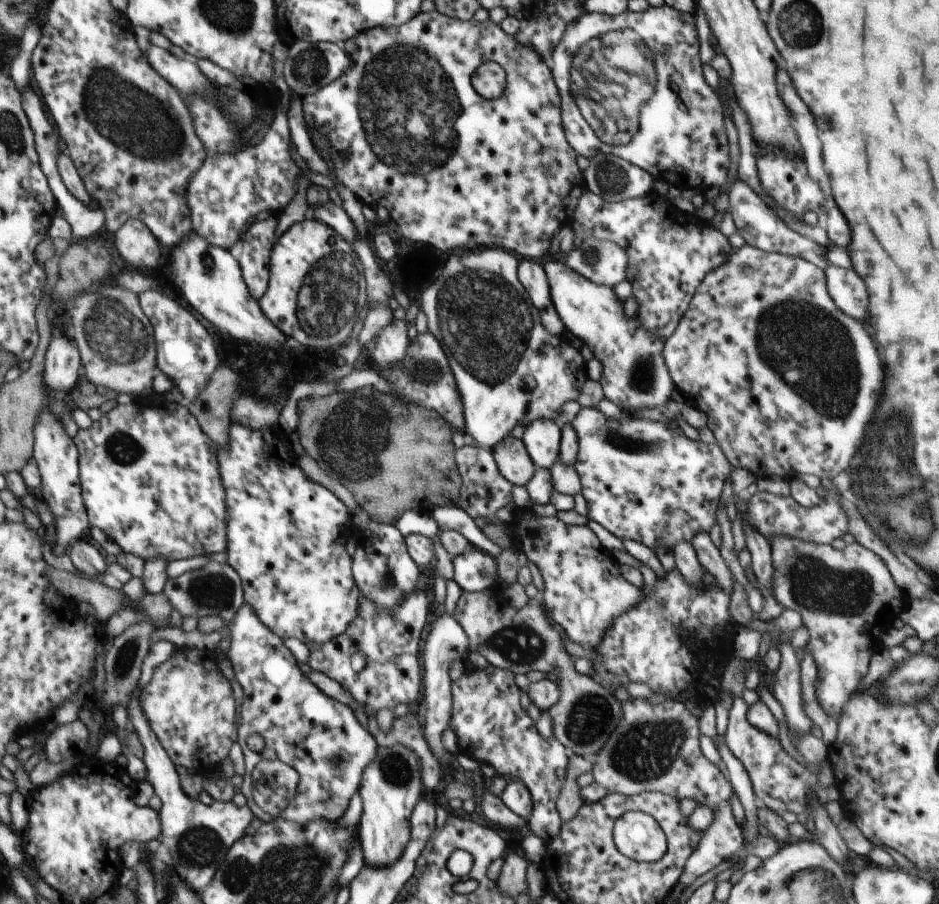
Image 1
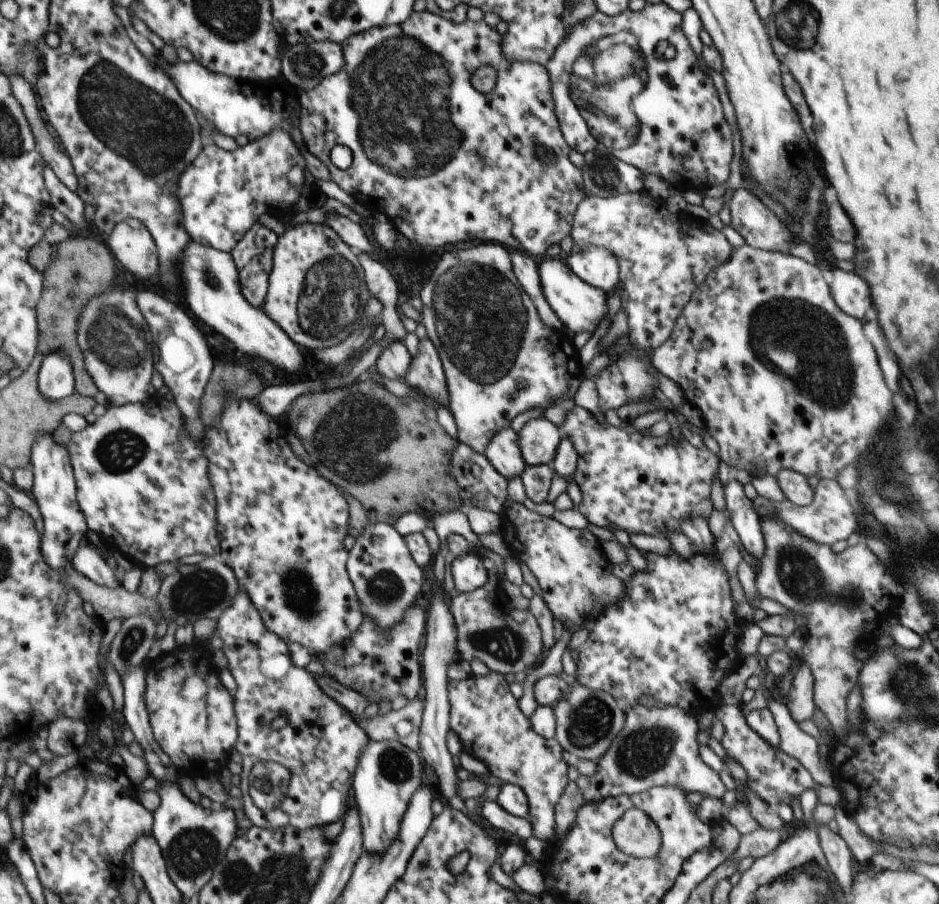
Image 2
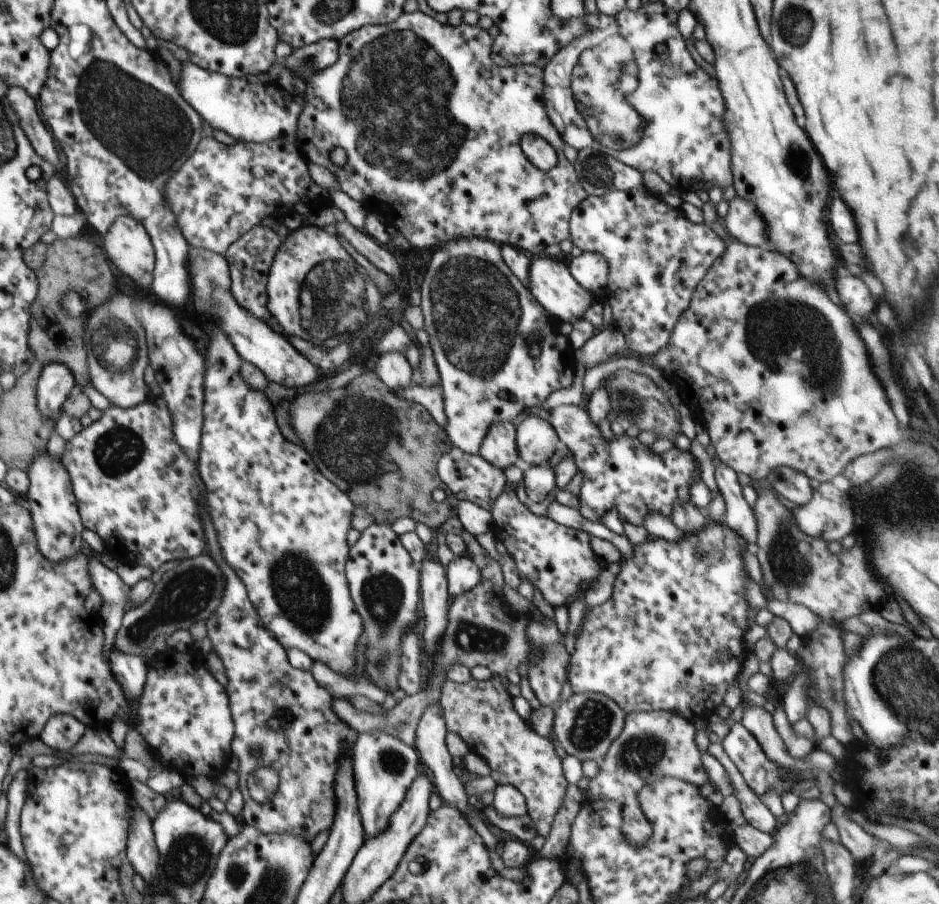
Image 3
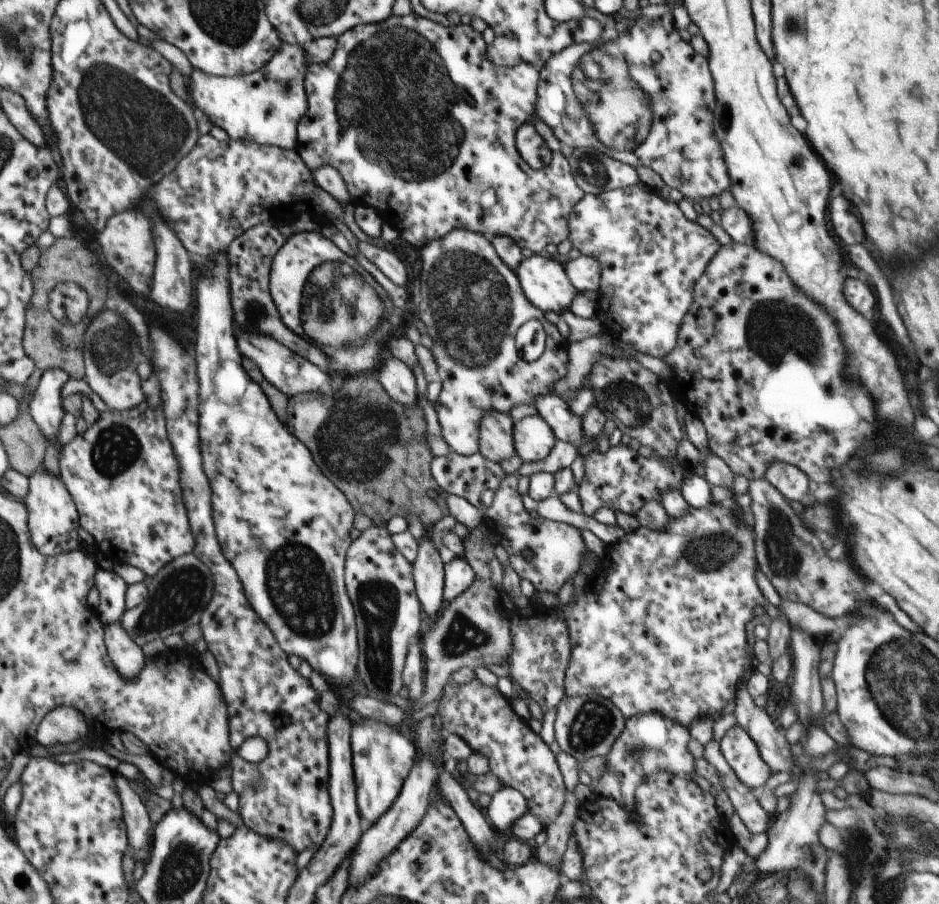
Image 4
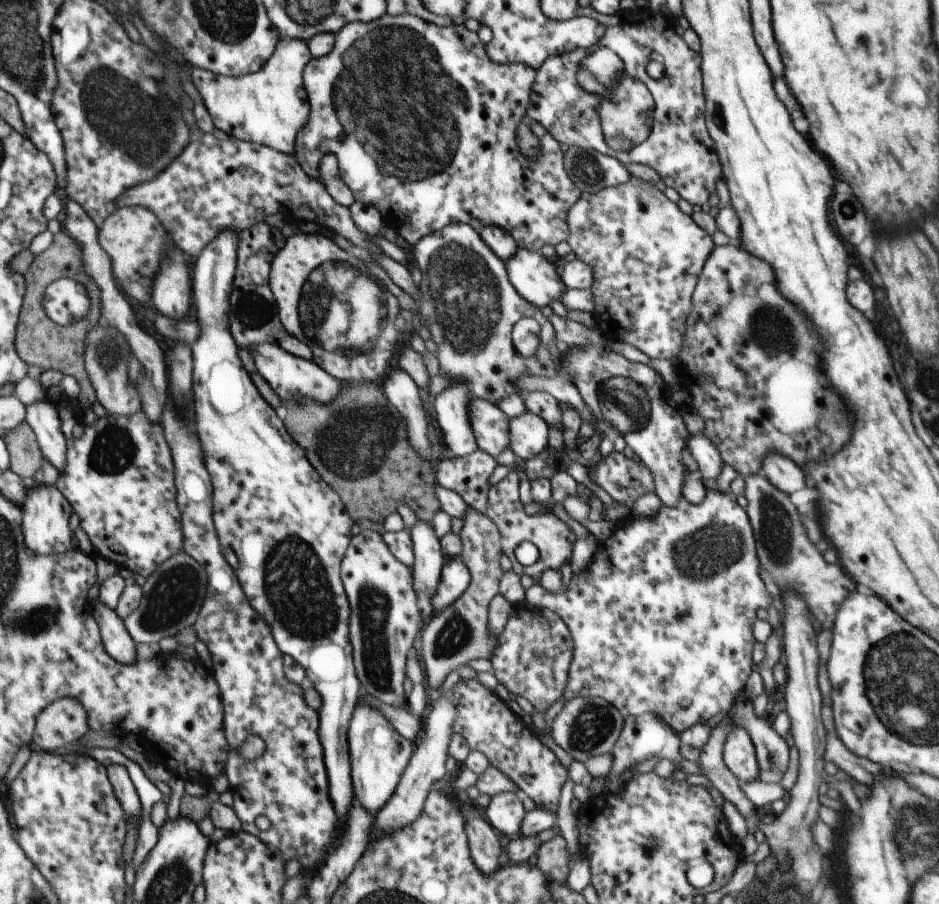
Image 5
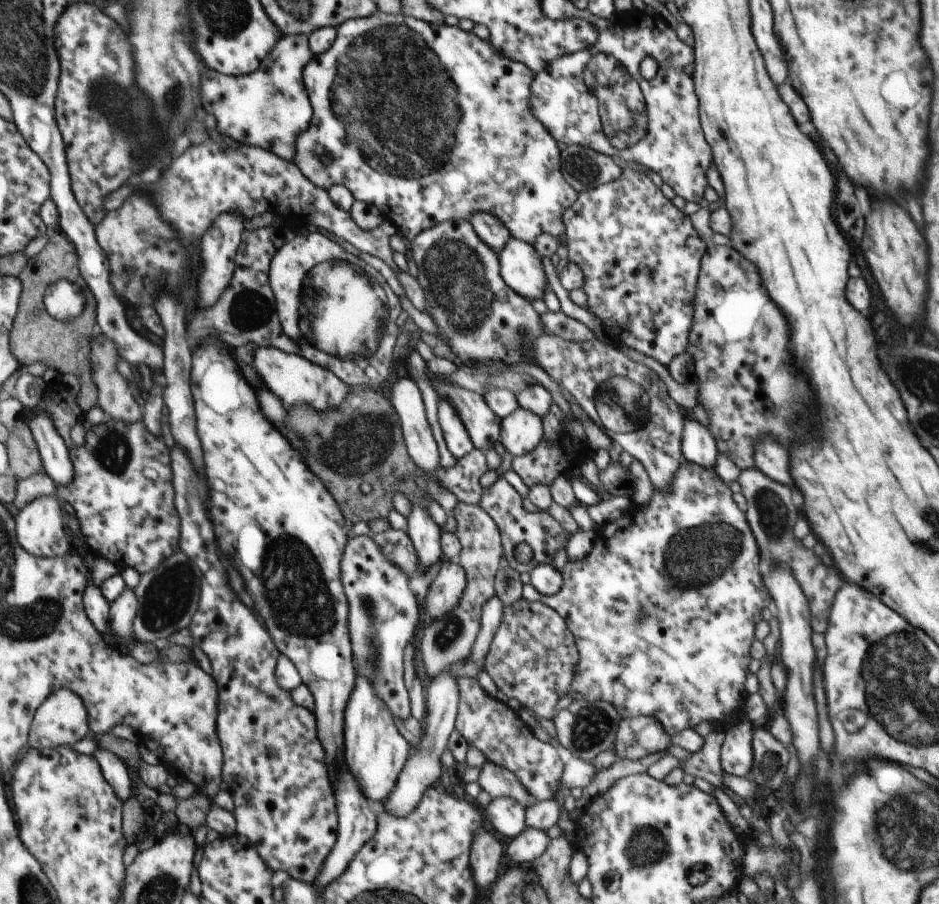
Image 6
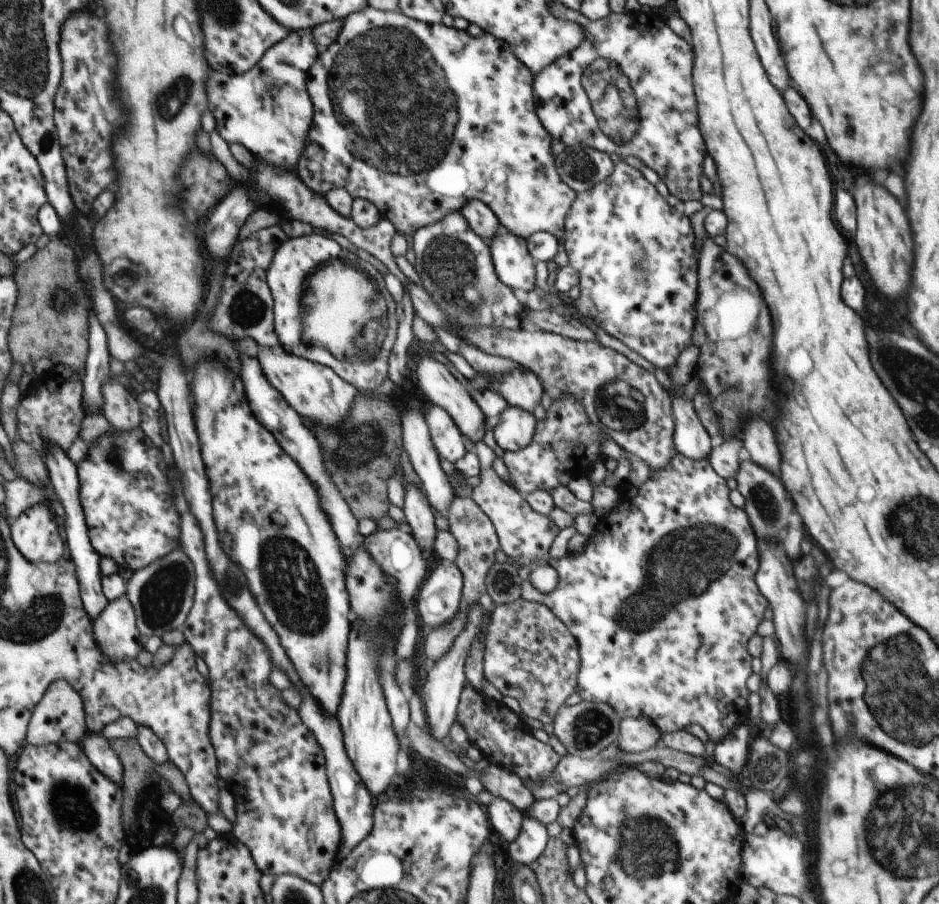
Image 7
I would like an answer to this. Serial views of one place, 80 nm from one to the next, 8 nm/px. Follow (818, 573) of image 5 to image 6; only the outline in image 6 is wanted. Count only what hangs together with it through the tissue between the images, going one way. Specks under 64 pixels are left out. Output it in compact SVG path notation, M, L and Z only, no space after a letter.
M756 468L741 471L737 481L747 500L745 515L754 533L760 556L772 565L785 567L794 575L809 602L811 627L814 631L825 632L836 593L842 589L846 580L842 580L834 568L828 568L822 563L822 559L811 548L810 541L802 541L794 536L792 528L798 520L800 508L792 503L789 486L773 481Z

